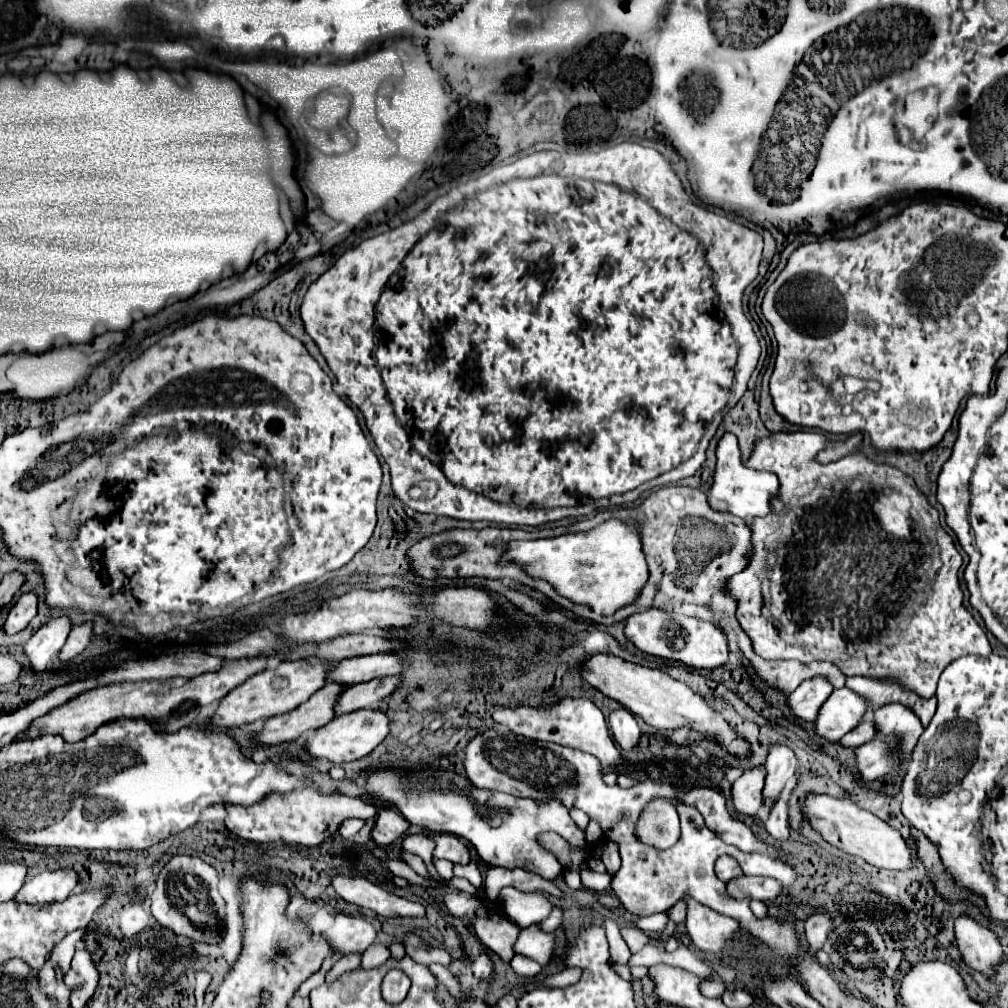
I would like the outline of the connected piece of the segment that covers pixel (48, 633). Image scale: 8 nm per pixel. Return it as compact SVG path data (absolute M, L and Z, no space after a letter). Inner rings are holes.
M69 616L51 618L45 622L25 644L25 654L31 662L33 672L43 672L47 666L57 658L61 652L69 632L73 628L73 622Z

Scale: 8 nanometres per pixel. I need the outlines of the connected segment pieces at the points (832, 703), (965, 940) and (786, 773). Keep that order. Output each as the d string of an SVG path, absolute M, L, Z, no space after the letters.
M839 688L821 706L815 732L827 740L839 740L851 732L863 716L871 710L871 704L849 688Z
M961 914L955 920L955 936L965 964L991 976L1003 956L999 936L969 914Z
M771 744L769 746L769 754L767 754L767 762L765 762L765 770L767 770L767 778L765 778L765 810L769 810L773 806L773 802L781 796L787 778L791 778L795 774L797 768L797 758L795 752L787 746L787 744Z

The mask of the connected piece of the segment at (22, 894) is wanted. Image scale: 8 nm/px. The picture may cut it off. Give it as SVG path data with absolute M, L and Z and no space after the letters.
M59 868L53 872L47 870L27 880L23 890L19 890L19 894L15 896L15 900L27 904L65 900L77 886L79 886L79 874L75 870L71 868Z

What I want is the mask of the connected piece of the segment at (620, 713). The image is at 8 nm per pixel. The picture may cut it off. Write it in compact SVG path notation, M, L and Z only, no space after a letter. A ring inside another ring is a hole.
M617 708L617 710L609 712L609 726L611 726L615 742L621 746L621 750L631 750L637 746L641 730L631 712L627 712L625 708Z

